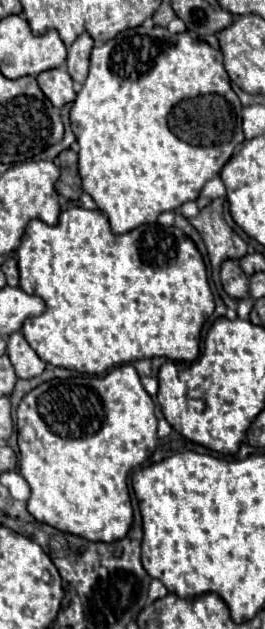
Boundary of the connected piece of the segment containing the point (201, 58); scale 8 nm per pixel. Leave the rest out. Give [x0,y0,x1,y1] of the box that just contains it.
[71,26,243,234]

